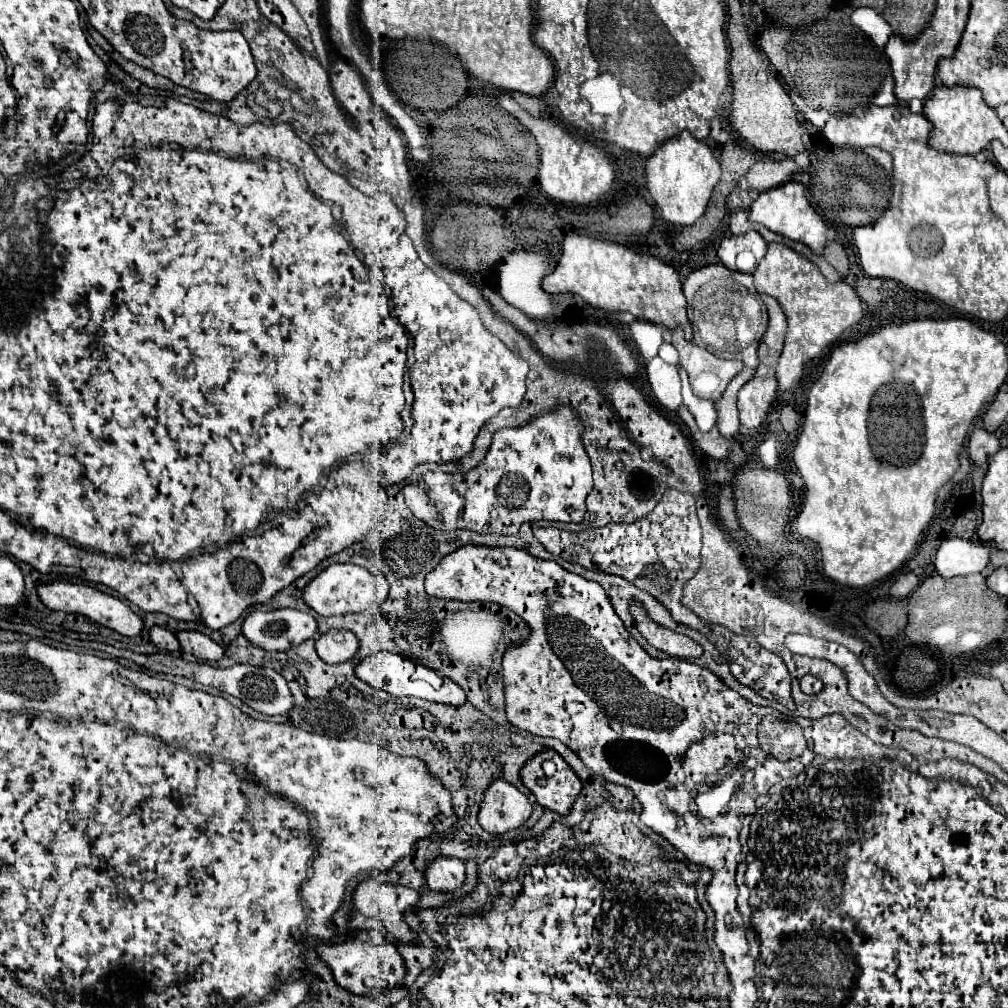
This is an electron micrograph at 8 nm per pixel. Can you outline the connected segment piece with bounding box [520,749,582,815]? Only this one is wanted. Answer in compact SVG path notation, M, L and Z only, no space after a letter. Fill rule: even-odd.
M544 749L538 755L534 755L522 767L520 779L524 787L536 797L538 805L556 811L560 815L568 815L572 803L582 791L580 779L554 749ZM546 759L556 763L556 773L552 777L546 777L542 771L542 761Z

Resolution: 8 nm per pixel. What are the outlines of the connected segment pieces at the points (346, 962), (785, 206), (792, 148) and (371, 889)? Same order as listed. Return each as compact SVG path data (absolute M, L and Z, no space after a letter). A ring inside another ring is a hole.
M358 931L352 941L344 941L344 943L334 943L334 945L320 943L316 945L316 953L332 969L334 981L346 991L356 995L366 995L370 991L366 987L366 977L380 979L388 987L394 987L406 975L406 967L404 967L402 955L396 949L396 943L388 941L378 931Z
M788 181L786 185L780 185L778 189L768 189L766 193L760 193L758 199L750 207L750 221L760 223L768 227L770 231L784 235L792 241L800 241L812 249L812 253L822 255L824 243L826 243L826 223L822 217L812 209L804 195L804 185L798 181Z
M740 41L740 45L732 43L732 47L740 47L730 53L730 79L734 89L730 111L732 127L744 141L748 141L758 151L778 151L788 157L800 153L804 145L796 107L790 95L784 91L782 83L778 81L776 73L772 71L770 61L762 55L762 51L750 51L750 43L744 45L744 41Z
M370 877L358 883L358 887L352 893L352 903L358 911L360 911L360 899L362 899L362 913L376 917L396 941L416 943L416 933L412 933L402 919L402 911L418 903L416 889L404 885L380 883L376 877Z

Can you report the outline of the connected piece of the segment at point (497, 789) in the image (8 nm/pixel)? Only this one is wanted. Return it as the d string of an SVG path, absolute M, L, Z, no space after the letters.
M492 781L484 793L478 811L478 823L488 833L506 833L520 827L532 813L532 805L524 793L510 783Z

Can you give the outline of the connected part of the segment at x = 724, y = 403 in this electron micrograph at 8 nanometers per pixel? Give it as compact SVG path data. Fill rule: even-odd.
M744 367L726 387L722 399L716 403L716 411L718 411L718 419L716 419L716 429L720 431L722 437L730 439L738 433L740 429L740 421L738 421L738 409L736 409L736 395L740 391L740 387L744 383L748 383L754 375L754 369Z

